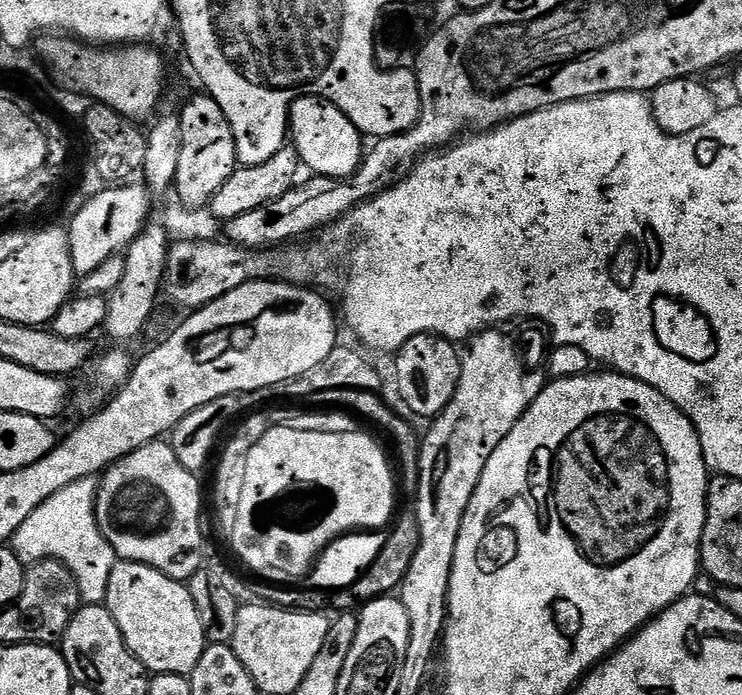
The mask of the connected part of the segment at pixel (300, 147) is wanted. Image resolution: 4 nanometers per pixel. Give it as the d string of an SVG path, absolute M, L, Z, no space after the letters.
M304 96L292 103L288 126L291 147L296 149L301 165L307 171L309 168L309 173L339 182L360 171L366 155L365 137L354 126L352 119L338 110L338 106L316 96Z

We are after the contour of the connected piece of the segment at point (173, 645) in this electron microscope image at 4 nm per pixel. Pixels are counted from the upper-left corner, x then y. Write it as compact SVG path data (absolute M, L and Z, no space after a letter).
M120 560L110 570L106 607L110 610L114 622L118 622L118 630L122 630L126 646L149 673L191 676L194 666L198 666L198 658L202 658L206 641L202 630L202 618L198 618L198 606L194 606L194 598L187 583L170 578L145 564Z

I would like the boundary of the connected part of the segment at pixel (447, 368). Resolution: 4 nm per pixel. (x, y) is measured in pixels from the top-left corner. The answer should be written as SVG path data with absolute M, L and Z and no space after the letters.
M434 333L418 334L410 338L395 353L396 360L396 388L404 399L404 404L416 416L435 418L454 398L456 387L460 381L461 353L456 353L457 345L444 336Z

